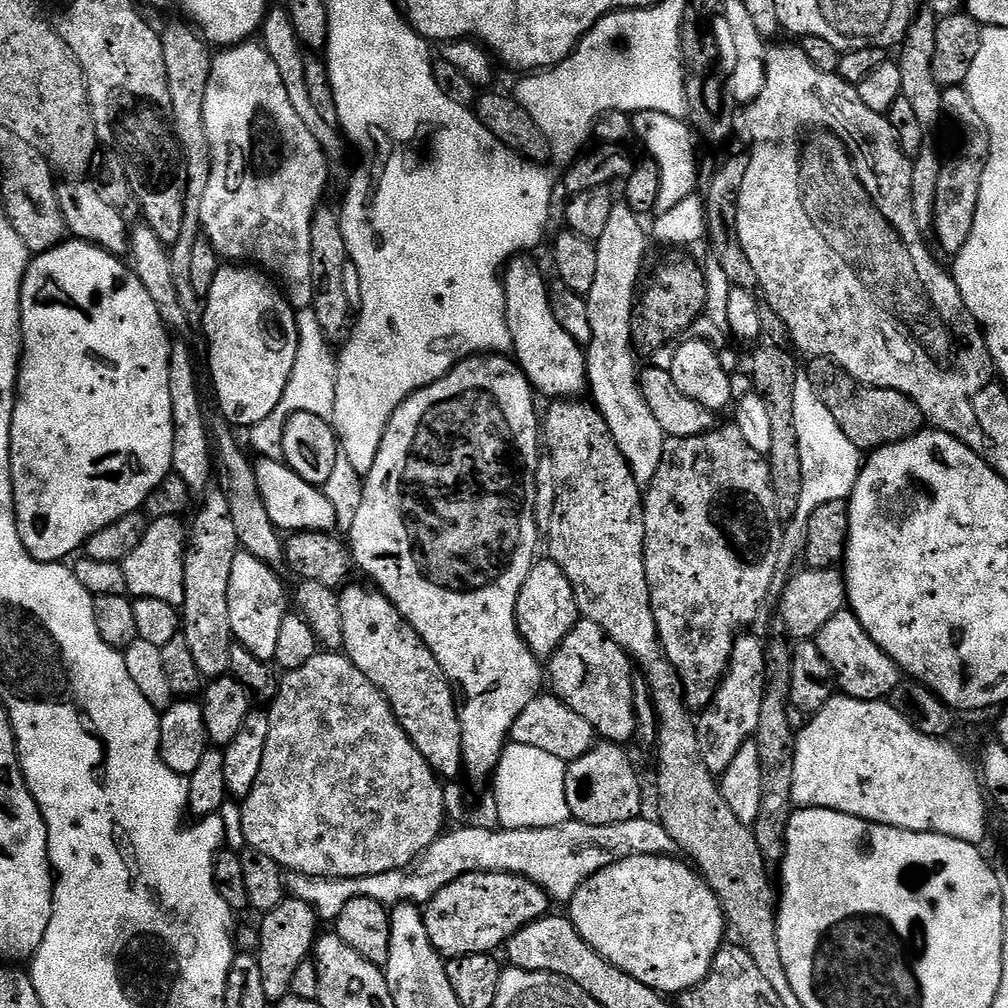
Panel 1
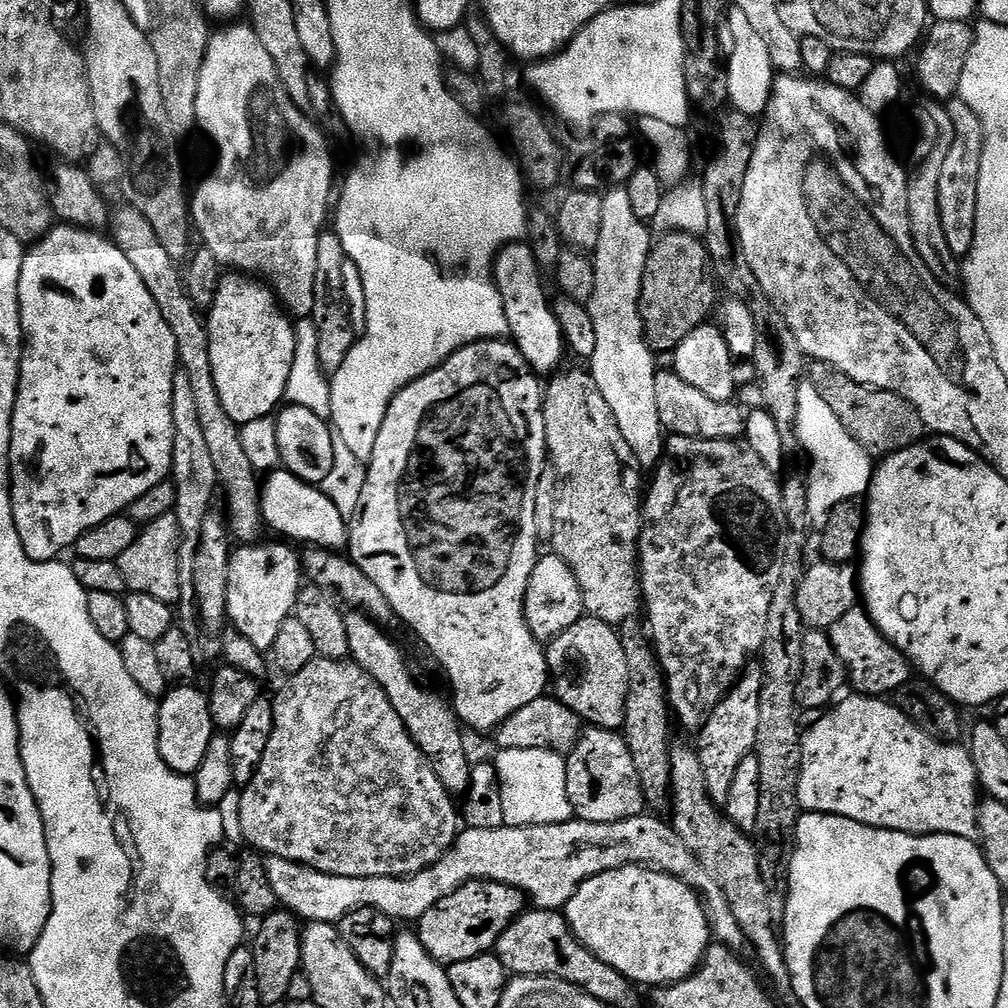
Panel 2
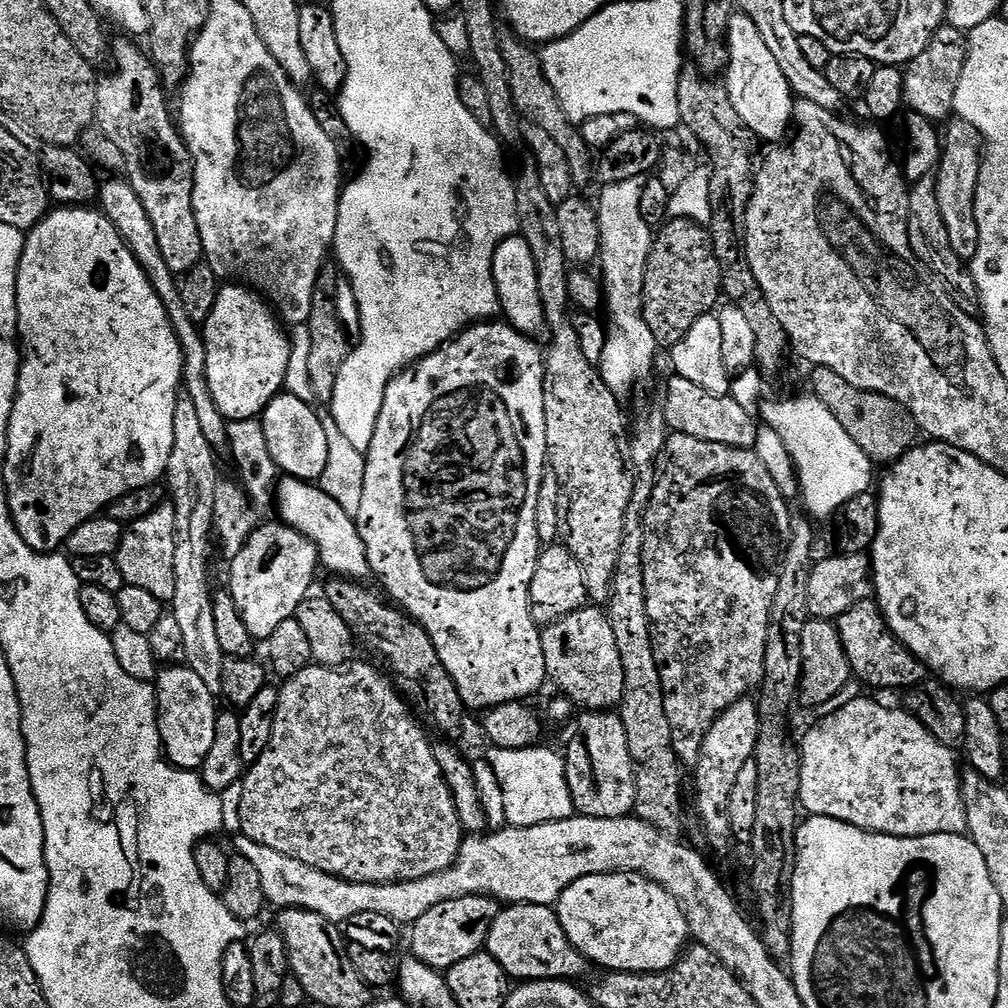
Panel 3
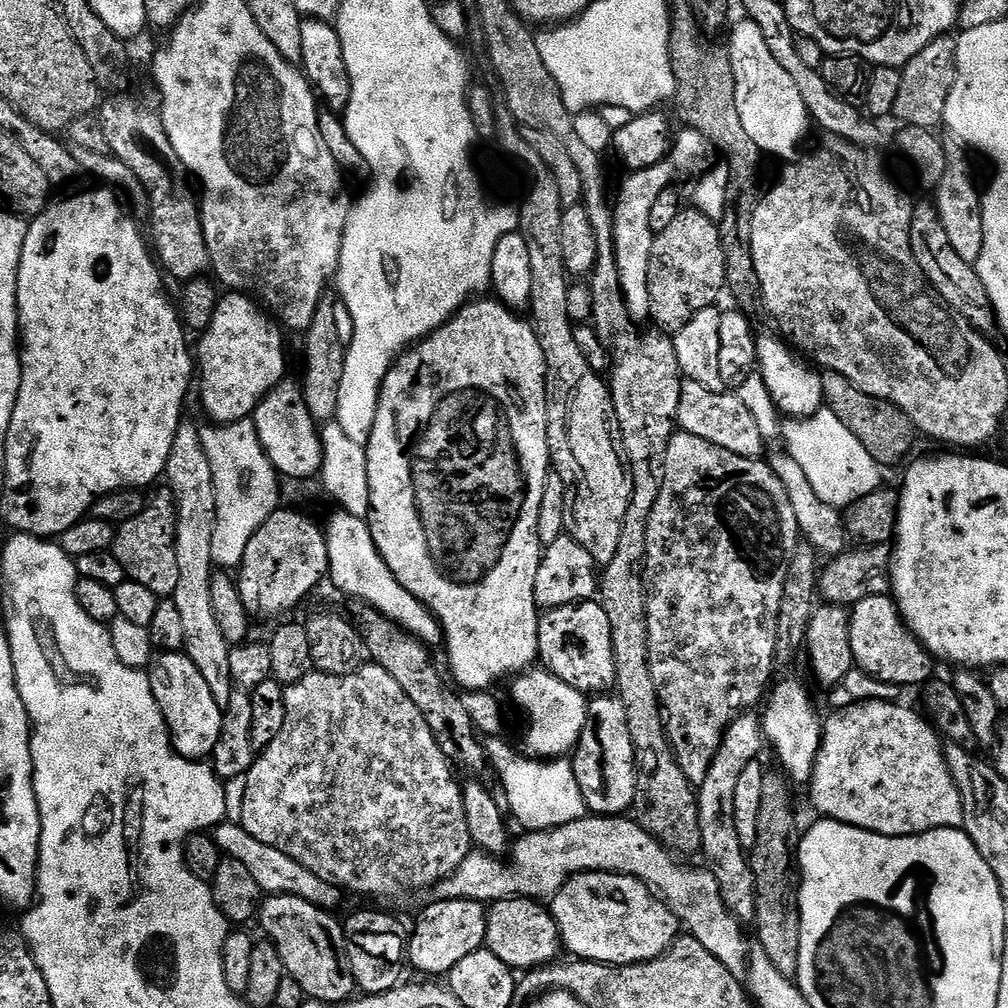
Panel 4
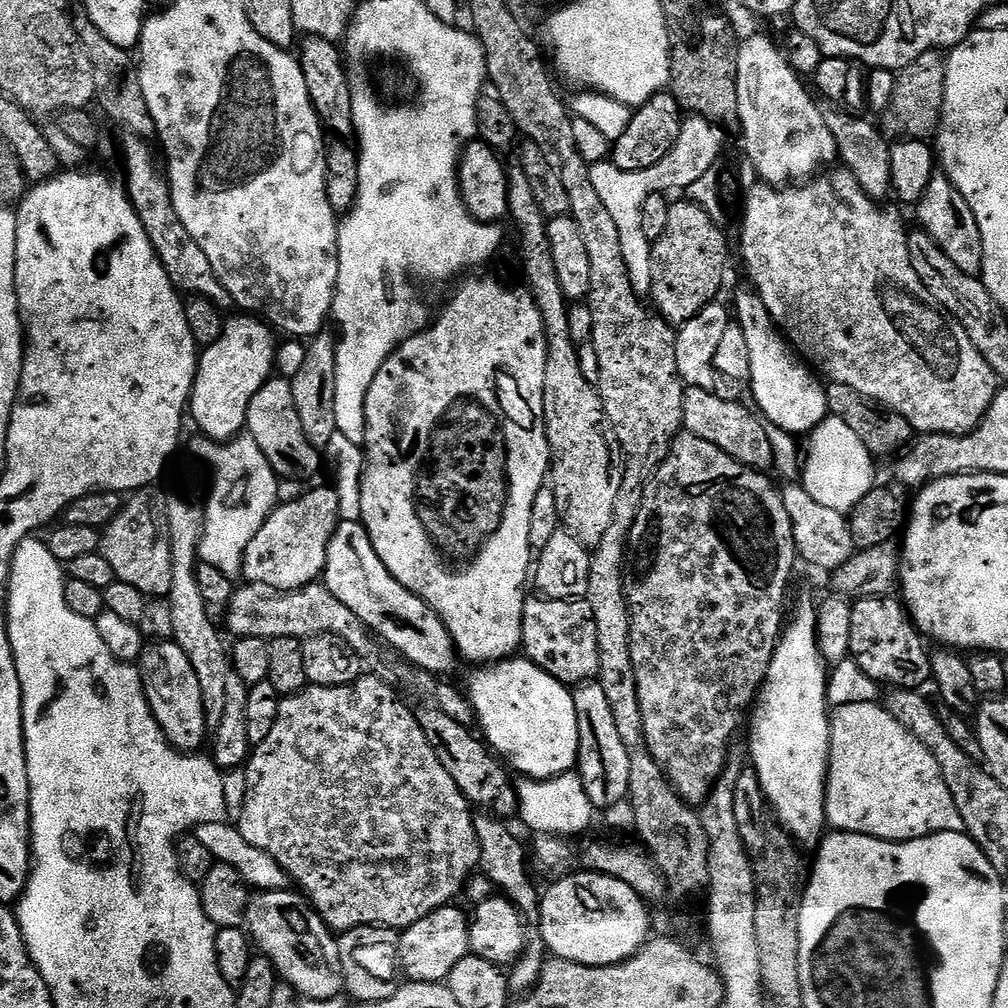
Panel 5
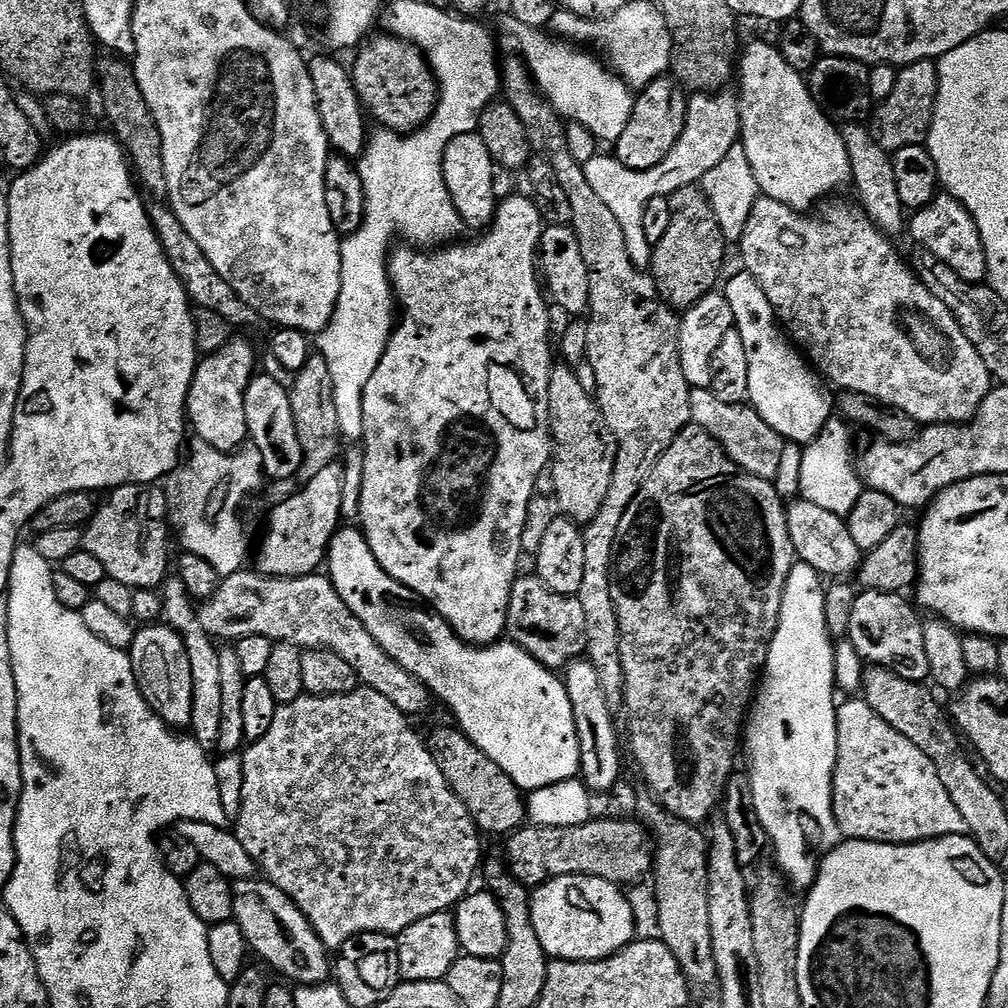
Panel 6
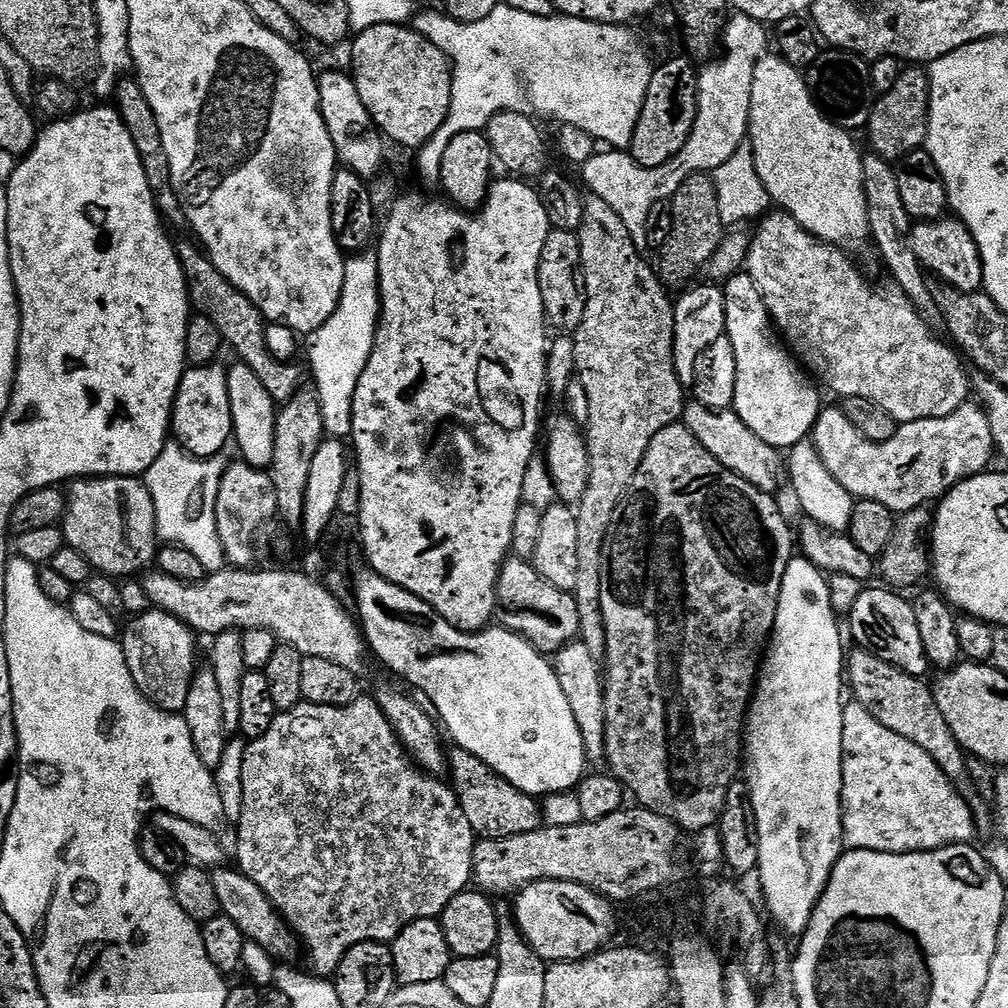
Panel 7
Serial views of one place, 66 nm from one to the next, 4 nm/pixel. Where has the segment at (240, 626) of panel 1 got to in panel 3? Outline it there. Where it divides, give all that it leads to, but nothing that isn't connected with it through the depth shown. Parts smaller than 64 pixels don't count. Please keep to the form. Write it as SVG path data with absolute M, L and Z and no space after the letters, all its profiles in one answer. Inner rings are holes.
M275 523L249 531L246 543L231 557L232 569L226 584L238 614L242 614L242 622L246 622L246 630L257 642L268 640L282 622L295 617L300 604L310 595L308 587L316 576L316 568L321 567L320 554L310 538L286 523Z

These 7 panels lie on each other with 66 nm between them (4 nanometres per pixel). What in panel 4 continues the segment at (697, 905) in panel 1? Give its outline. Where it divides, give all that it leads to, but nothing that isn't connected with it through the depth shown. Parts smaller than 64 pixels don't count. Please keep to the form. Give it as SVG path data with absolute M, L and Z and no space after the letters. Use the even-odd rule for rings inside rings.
M581 872L580 875L572 877L571 880L556 891L556 895L550 900L550 913L552 920L556 923L556 929L560 932L560 942L565 949L568 948L573 953L573 957L582 960L593 960L595 964L644 964L648 960L656 960L671 947L672 941L678 935L678 921L668 908L664 907L660 901L654 899L652 892L640 881L633 879L632 876L620 876L617 872Z

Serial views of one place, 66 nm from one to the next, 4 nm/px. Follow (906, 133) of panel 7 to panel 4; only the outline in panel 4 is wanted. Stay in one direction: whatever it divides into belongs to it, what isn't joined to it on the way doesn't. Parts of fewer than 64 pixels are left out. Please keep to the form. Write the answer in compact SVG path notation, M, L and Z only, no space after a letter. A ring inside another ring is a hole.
M945 34L939 36L930 46L926 46L910 62L905 64L900 77L902 86L898 90L898 102L894 102L894 113L902 120L905 126L909 128L923 128L925 130L936 130L939 124L945 123L944 111L950 90L954 86L953 74L956 73L956 41L951 35Z

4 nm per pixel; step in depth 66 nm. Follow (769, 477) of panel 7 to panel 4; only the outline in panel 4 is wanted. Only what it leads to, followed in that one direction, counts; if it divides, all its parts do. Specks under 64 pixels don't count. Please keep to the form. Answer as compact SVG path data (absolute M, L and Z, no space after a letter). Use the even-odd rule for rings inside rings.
M685 379L680 385L676 422L679 431L706 438L706 442L714 442L714 446L722 446L722 450L730 450L739 456L760 458L764 452L766 438L758 430L754 414L750 414L739 395L727 396L724 390L713 390Z

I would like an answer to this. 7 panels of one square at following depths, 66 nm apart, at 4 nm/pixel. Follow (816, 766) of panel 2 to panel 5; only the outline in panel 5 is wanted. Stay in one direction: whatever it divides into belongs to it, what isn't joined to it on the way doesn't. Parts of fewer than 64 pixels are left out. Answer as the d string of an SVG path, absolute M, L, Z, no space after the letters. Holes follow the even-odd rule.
M883 703L860 705L838 705L833 707L828 721L828 770L824 781L824 818L837 832L853 832L863 836L873 836L879 840L917 840L923 836L932 836L936 832L964 832L962 814L958 814L958 806L954 806L954 798L950 798L950 790L942 778L942 770L938 762L934 762L934 754L922 746L914 734L906 730L906 726L898 718L888 712Z

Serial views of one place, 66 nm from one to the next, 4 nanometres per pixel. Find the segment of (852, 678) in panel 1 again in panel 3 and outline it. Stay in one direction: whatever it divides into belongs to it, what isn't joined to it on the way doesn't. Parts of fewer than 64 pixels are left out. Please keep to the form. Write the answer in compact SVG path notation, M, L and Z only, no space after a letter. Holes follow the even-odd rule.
M875 599L857 600L838 617L838 627L852 675L872 688L907 690L926 678L926 669L918 657L888 629L888 622Z

